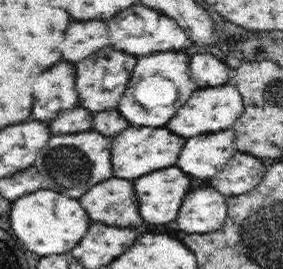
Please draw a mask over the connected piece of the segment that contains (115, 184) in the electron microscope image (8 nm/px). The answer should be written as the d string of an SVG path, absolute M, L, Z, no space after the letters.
M111 177L103 183L91 187L81 199L83 209L91 215L91 221L101 221L107 225L135 227L143 225L139 219L139 203L135 199L133 183L127 179Z

